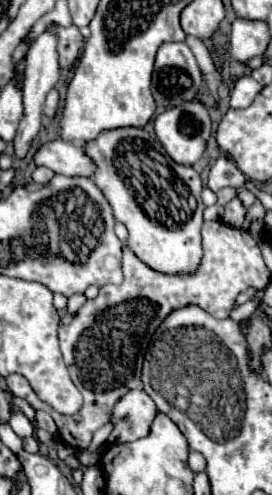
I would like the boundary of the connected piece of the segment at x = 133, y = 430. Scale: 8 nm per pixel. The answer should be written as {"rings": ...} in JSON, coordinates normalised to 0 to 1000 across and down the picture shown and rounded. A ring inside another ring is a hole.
{"rings":[[[485,786],[412,826],[412,875],[397,883],[397,895],[441,899],[537,883],[574,834],[581,826],[566,810],[522,786]]]}

